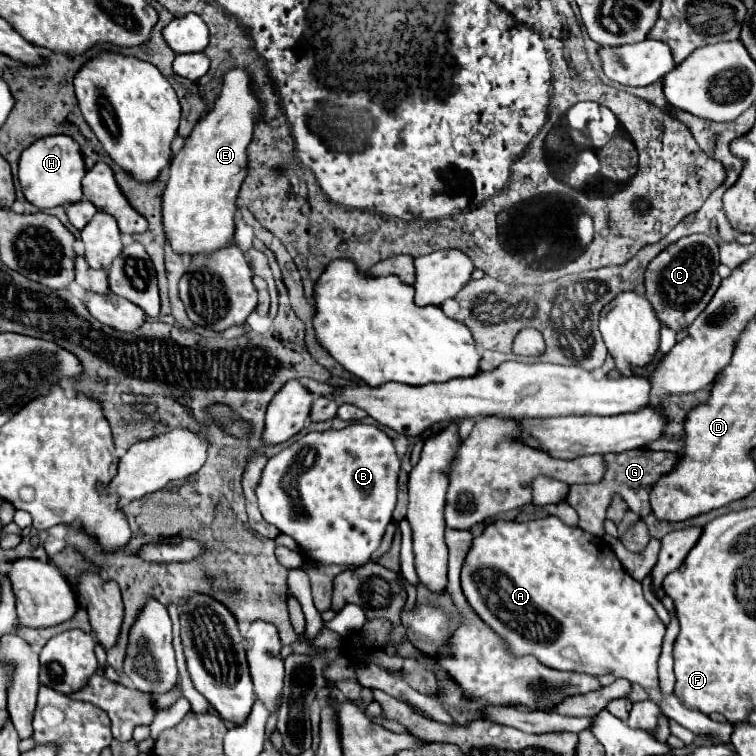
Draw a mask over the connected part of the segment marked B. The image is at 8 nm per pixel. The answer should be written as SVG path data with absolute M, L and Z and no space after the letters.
M354 422L342 430L308 432L268 460L256 486L258 506L266 522L274 524L280 532L298 542L302 558L308 558L304 562L324 566L364 566L380 546L386 526L392 520L392 512L396 508L398 472L400 458L394 444L378 426Z

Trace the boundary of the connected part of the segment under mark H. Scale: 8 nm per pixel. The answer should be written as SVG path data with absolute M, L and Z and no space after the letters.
M58 134L58 136L40 138L22 152L18 180L20 180L26 200L32 202L34 206L46 210L46 208L78 202L82 198L80 182L82 182L84 174L86 174L86 166L84 166L84 158L80 154L78 142L72 140L70 136Z

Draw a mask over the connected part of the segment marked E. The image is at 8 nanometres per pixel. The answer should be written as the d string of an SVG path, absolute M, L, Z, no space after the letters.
M234 68L224 76L224 88L216 100L216 106L212 106L212 110L194 126L182 150L174 154L170 164L170 178L162 194L162 224L166 240L176 254L212 254L220 248L226 248L234 240L236 198L246 176L246 146L252 138L256 114L260 116L260 104L250 92L250 78L242 68Z

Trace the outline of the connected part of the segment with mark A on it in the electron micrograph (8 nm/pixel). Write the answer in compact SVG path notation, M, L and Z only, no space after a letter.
M556 516L530 522L498 520L496 524L490 524L482 536L472 540L464 558L460 580L462 592L472 610L506 640L514 654L532 654L544 666L552 666L556 670L586 672L594 676L614 674L616 678L638 682L648 692L650 700L654 700L660 710L680 726L692 730L694 734L708 734L714 740L730 740L732 724L718 724L698 710L688 710L676 696L662 700L656 662L660 658L666 626L658 618L656 610L646 602L640 582L624 572L614 550L602 538L598 540L592 534L582 532L582 528L566 526Z

